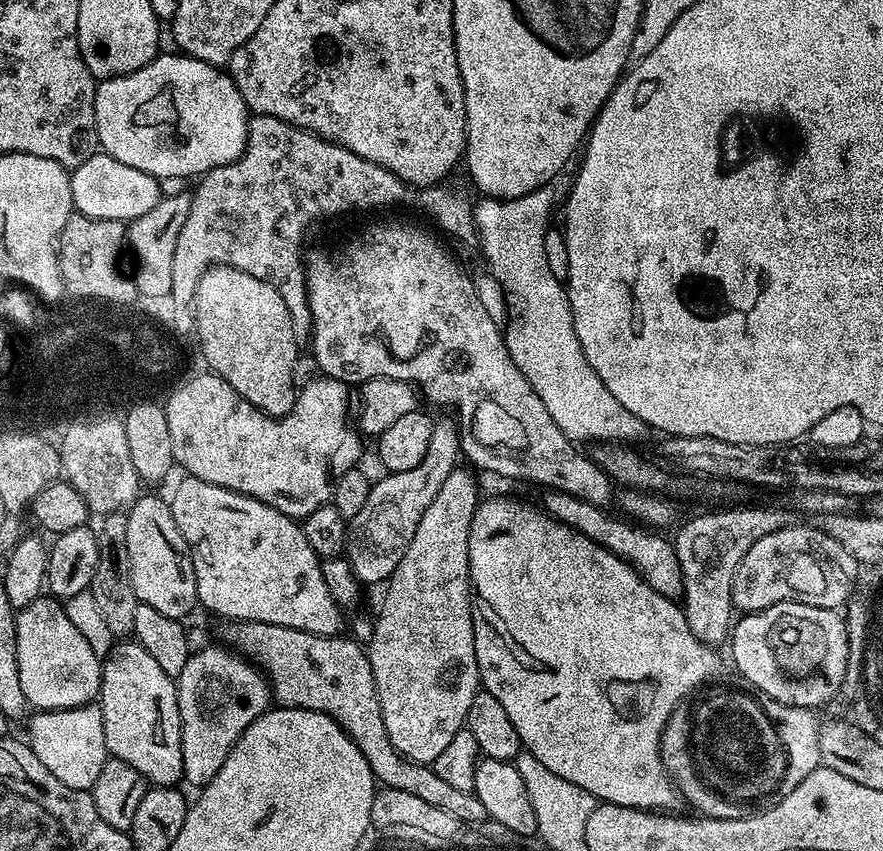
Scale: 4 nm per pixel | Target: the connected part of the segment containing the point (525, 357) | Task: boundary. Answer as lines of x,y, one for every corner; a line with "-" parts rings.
545,186
531,191
530,194
522,195
520,198
506,200
483,197
480,199
481,201
478,200
473,205
476,238
480,240
480,246
488,264
486,266
487,271
499,282
505,294
505,304
508,307
508,323
502,329
506,350
510,350
510,358
514,358
514,366
518,366
518,370
522,370
522,374
526,374
526,382
530,382
534,394
538,394
538,398
542,398
542,406
546,406
546,411
550,413
550,418
554,418
558,430
562,430
562,434
566,434
573,442
581,442
580,440
592,440
591,442
636,442
632,440
644,440
650,435
648,424
642,422
642,418
630,414
630,410
626,410
626,406
622,406
622,402
618,402
618,398
614,398
614,394
610,394
610,390
606,390
606,382
602,382
602,378
598,378
598,374
594,374
594,366
590,366
590,362
586,362
586,354
582,354
582,342
578,342
578,334
574,330
574,318
570,310
567,287
555,278
554,274
551,273
550,266
547,265
545,235
550,227
550,214
554,204
552,190
551,187

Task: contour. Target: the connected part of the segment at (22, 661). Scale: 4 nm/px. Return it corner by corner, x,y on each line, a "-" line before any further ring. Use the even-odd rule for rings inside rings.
42,594
32,600
16,614
18,630
18,678
22,681
22,694
26,694
29,705
33,709
53,712
63,708
81,708
84,704
93,703
100,695
101,657
90,650
86,638
73,626
70,618
66,618
66,610
61,601
51,595

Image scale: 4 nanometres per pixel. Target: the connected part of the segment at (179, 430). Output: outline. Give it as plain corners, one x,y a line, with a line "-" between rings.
207,374
208,376
192,376
189,380
184,380
172,393
168,396
168,401
163,401
162,407
166,414
166,426
170,426
170,446
172,447
172,459
177,465
180,464
185,469
187,475
194,478
202,478
202,482
210,482
214,486
222,486
229,488
235,492
241,492
244,496
253,496
258,502
262,502
266,506
270,506
274,510
278,510
282,514
293,518
303,518
311,514
314,510
318,510
318,506
329,503
332,499
332,491
336,485
336,480
342,478
342,474
346,474
346,470
357,467
360,460
360,440
362,436
355,427
348,425
348,392
349,385
342,380
329,380
327,378
319,378
320,380
312,380
308,385
299,389
294,406
289,412
282,417
267,416
262,410
258,410
250,402
246,402
246,398
242,398
234,390
234,386
230,386
218,375

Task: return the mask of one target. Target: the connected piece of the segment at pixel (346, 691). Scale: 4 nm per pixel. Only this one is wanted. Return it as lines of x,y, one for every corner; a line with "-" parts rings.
241,620
239,622
228,622
223,625
225,645
231,646
241,656
255,664
268,678
272,689
272,699
281,708
301,708
302,710
314,710
326,714
331,720
336,720
338,726
348,737
362,750
366,762
370,762
370,770
376,775
377,781
385,788
394,790
406,790
406,794
414,794
427,802
429,806
435,806
446,814
458,818
462,826
479,826
488,820
486,806
478,802
475,792
457,790
450,786
443,778
438,778
435,767
427,764
416,764
399,756
386,734
386,726
382,722
382,710
378,702
378,694
374,686
374,674
368,661
368,654
363,643
356,640
347,640
344,634
338,636
319,636
303,632
297,628
286,626
274,626
266,622
250,622

